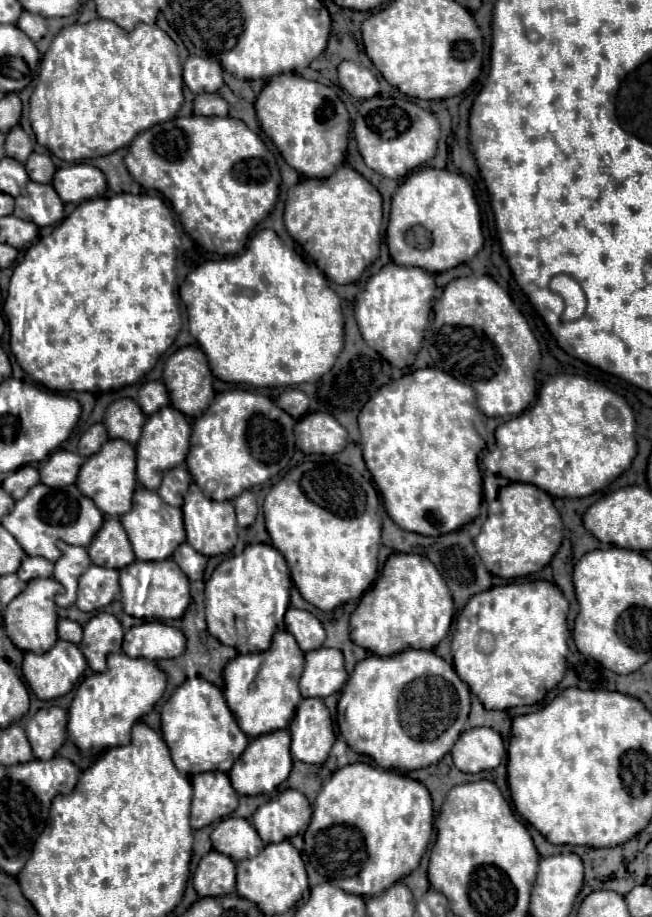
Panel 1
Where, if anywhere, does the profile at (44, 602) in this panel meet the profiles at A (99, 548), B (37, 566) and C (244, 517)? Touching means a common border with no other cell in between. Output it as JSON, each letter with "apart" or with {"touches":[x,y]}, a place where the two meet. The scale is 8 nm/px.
{"A":"apart","B":{"touches":[38,577]},"C":"apart"}

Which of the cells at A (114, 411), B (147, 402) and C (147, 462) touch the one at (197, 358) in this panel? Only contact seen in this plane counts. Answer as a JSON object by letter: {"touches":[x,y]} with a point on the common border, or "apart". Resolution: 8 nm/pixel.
{"A":"apart","B":{"touches":[166,390]},"C":{"touches":[180,411]}}

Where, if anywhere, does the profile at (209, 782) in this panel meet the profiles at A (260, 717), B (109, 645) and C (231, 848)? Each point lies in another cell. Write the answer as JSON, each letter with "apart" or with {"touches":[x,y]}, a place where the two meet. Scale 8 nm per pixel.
{"A":"apart","B":"apart","C":{"touches":[223,818]}}

